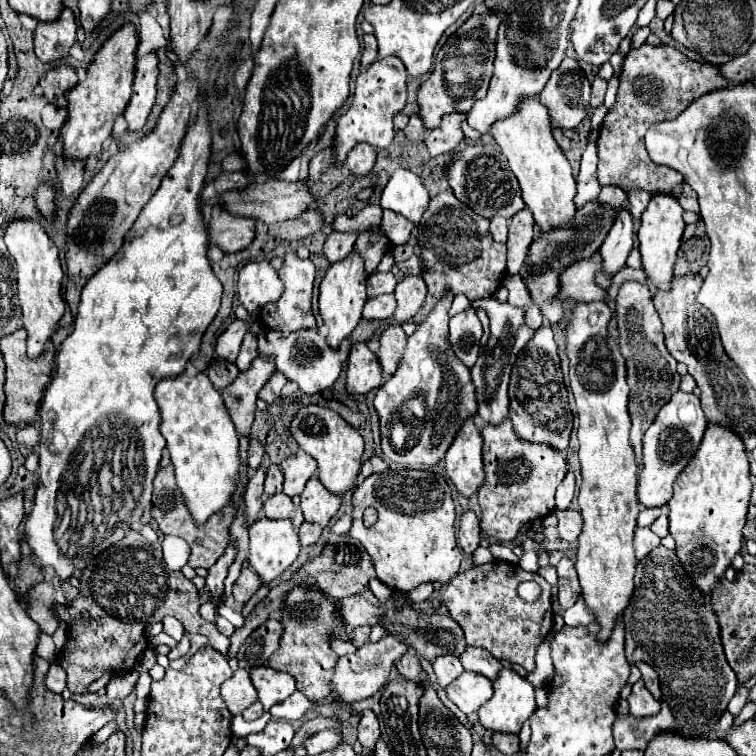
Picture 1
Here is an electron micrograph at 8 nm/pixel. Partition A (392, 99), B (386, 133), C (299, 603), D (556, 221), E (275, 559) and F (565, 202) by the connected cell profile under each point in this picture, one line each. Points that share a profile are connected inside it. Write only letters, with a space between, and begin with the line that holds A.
A B
C
D F
E

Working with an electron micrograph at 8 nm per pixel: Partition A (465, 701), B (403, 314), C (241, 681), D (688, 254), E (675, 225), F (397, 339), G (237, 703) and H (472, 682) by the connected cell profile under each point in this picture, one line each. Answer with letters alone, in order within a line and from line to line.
A H
B
C G
D
E
F

